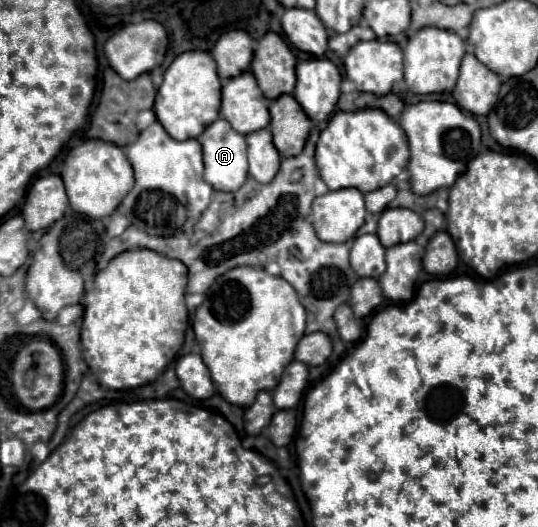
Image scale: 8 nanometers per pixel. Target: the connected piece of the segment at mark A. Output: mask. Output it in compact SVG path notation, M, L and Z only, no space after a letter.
M224 118L214 120L200 136L198 142L202 144L204 150L204 180L214 188L222 192L234 192L238 190L246 176L248 176L248 166L246 166L246 140L242 134L238 134Z

